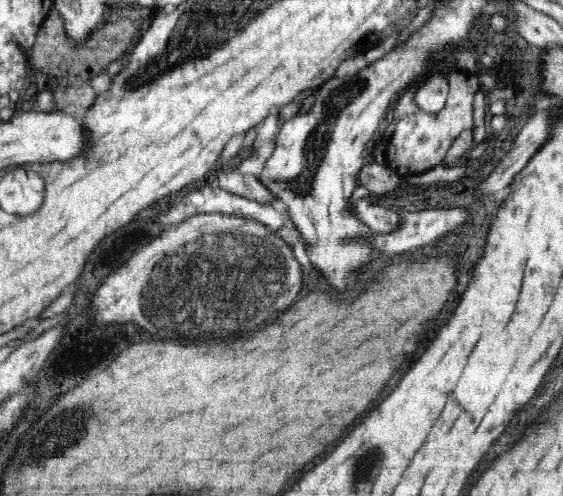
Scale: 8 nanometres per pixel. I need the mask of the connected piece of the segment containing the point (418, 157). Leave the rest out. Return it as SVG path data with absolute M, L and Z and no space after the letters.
M457 68L451 71L443 69L443 73L446 75L449 91L447 104L440 113L426 113L419 109L413 100L415 91L425 83L425 80L417 82L417 85L413 84L405 95L401 95L401 99L395 105L395 111L393 111L395 133L388 143L388 148L385 149L384 163L386 167L395 170L397 174L403 177L435 167L439 161L443 160L459 135L467 129L472 130L474 127L473 99L475 93L480 90L478 78L473 72L469 74L459 73Z

